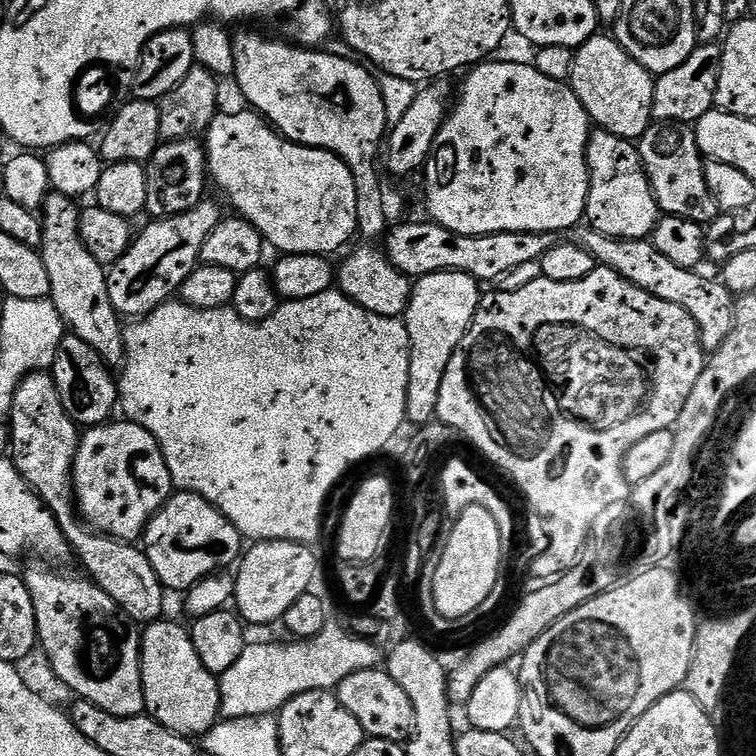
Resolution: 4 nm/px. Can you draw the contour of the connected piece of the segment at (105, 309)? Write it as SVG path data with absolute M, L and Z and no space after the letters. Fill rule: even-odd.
M49 191L44 200L42 242L38 251L44 263L46 278L50 278L50 299L58 310L60 321L71 335L82 338L86 346L98 350L105 364L120 366L124 362L122 317L110 302L105 265L99 264L82 242L80 214L77 201L57 192Z

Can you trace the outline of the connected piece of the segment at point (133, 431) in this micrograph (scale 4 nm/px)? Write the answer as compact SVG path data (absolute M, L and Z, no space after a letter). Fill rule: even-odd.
M127 419L118 420L98 424L79 437L72 486L79 515L89 528L116 540L136 542L154 513L167 504L174 485L154 434Z

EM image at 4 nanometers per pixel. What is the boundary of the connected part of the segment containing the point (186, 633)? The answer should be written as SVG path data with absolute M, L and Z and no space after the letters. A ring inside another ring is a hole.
M161 618L155 624L147 625L140 637L140 669L144 687L144 707L147 715L156 717L166 730L177 732L189 738L203 737L204 733L221 719L220 715L220 681L206 666L194 650L192 633L180 624L171 624L168 618Z

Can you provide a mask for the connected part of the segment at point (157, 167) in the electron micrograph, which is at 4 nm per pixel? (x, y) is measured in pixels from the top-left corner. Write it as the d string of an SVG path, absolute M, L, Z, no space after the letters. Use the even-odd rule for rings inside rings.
M194 138L173 140L161 143L160 148L151 156L145 165L147 170L147 206L146 210L153 219L174 217L186 210L193 209L205 197L205 186L208 186L207 151L201 141Z

